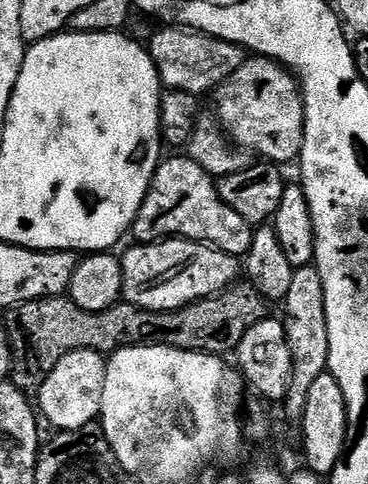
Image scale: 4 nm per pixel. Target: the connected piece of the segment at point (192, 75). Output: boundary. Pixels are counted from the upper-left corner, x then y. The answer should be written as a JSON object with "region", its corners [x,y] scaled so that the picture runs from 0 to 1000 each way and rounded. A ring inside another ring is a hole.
{"region":[[[470,50],[454,52],[451,62],[429,62],[418,81],[402,87],[408,120],[429,143],[429,159],[459,184],[497,186],[530,198],[568,196],[590,188],[603,171],[652,140],[663,124],[658,97],[582,79],[514,58],[486,58]],[[571,186],[571,188],[568,188]]]}

